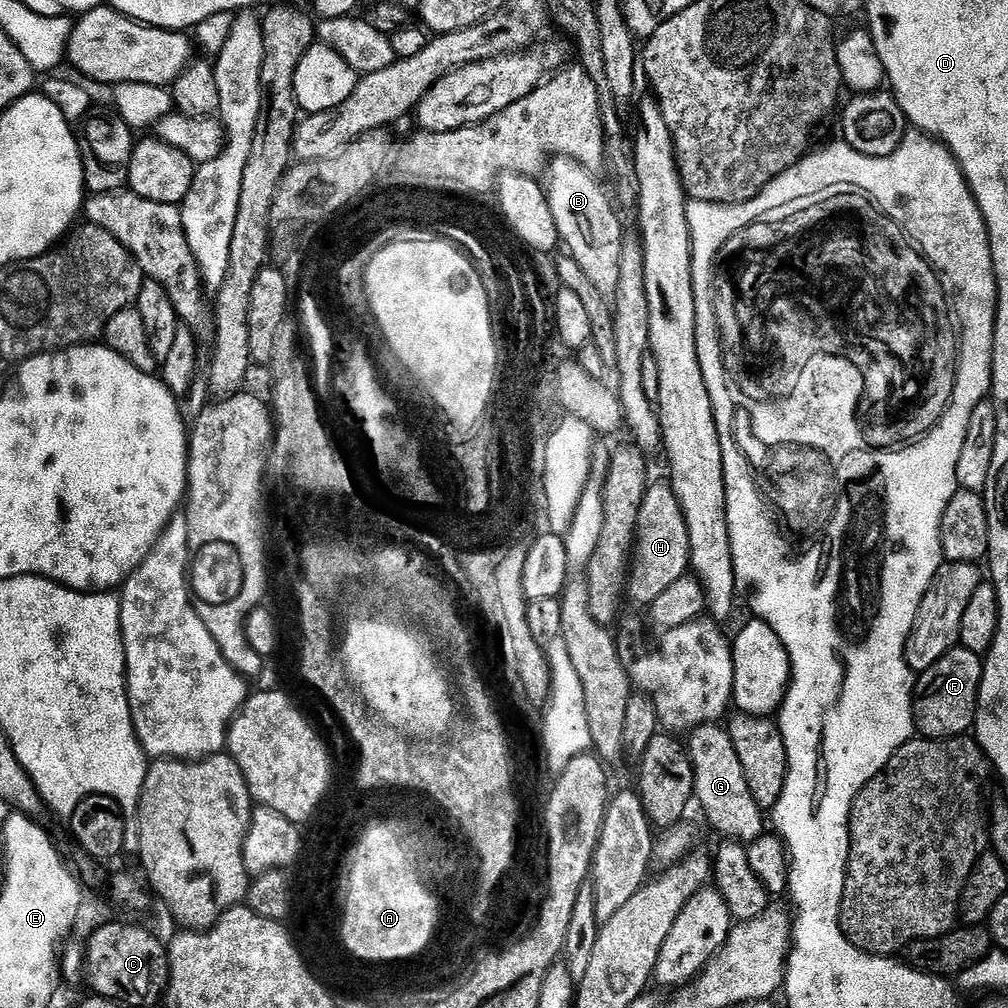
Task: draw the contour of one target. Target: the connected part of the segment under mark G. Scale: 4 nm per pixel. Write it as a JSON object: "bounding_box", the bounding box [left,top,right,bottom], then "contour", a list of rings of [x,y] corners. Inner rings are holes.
{"bounding_box":[686,724,766,844],"contour":[[[704,724],[689,733],[686,748],[693,768],[693,793],[695,801],[701,804],[704,814],[711,826],[720,832],[719,835],[729,839],[739,840],[741,843],[749,844],[762,836],[766,830],[766,820],[763,811],[752,799],[749,787],[746,786],[745,775],[742,774],[741,763],[738,762],[737,751],[725,727],[715,724]]]}

